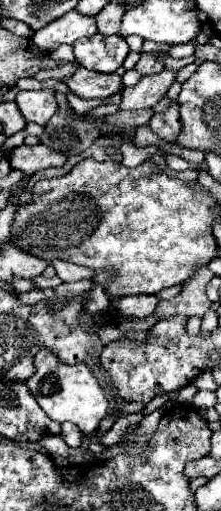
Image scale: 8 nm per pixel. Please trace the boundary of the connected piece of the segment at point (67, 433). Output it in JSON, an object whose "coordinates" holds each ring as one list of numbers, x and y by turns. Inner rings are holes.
{"coordinates":[[67,423,67,425,61,425,61,437,67,445,71,447,81,447,83,445,83,435,79,433,79,429,75,429,75,425]]}

